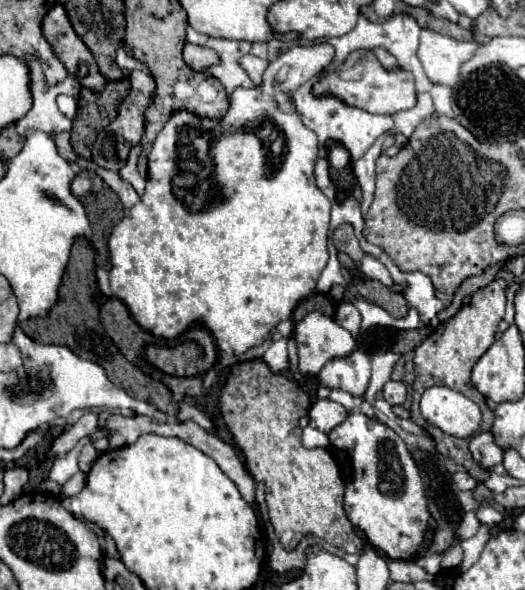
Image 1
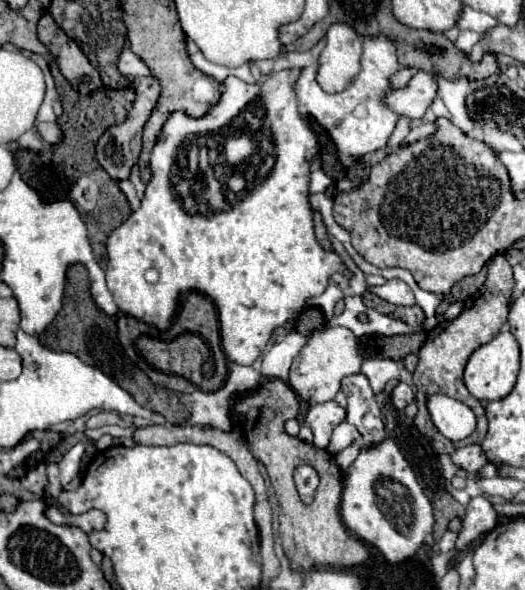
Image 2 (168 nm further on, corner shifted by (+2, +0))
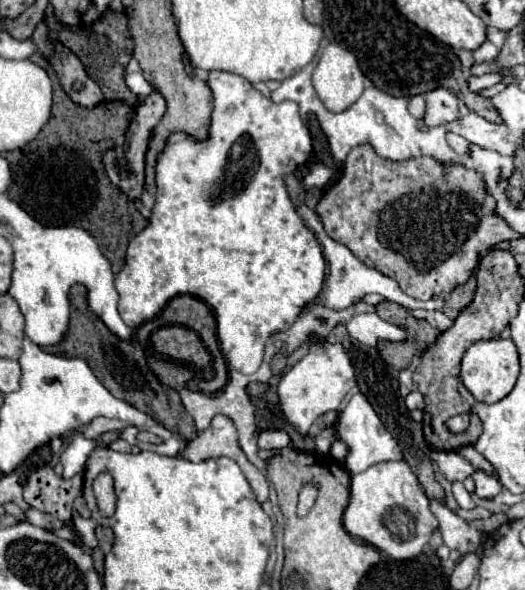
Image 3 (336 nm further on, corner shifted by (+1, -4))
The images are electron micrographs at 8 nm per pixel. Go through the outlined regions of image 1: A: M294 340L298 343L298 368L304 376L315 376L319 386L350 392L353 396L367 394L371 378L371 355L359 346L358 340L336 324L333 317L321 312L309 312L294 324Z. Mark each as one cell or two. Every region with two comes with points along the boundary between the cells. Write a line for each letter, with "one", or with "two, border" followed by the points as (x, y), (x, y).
A: two, border (358, 346), (346, 355), (332, 357), (319, 370), (316, 376)

